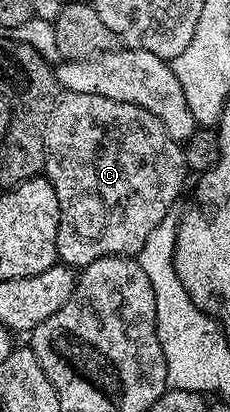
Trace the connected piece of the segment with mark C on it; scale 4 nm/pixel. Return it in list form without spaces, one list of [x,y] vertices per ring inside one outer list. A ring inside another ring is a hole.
[[[63,92],[46,125],[46,167],[44,175],[56,187],[60,203],[60,227],[56,235],[58,261],[81,267],[101,257],[134,257],[148,235],[175,208],[182,184],[188,178],[183,146],[174,141],[164,123],[130,102],[117,102],[103,95]]]

